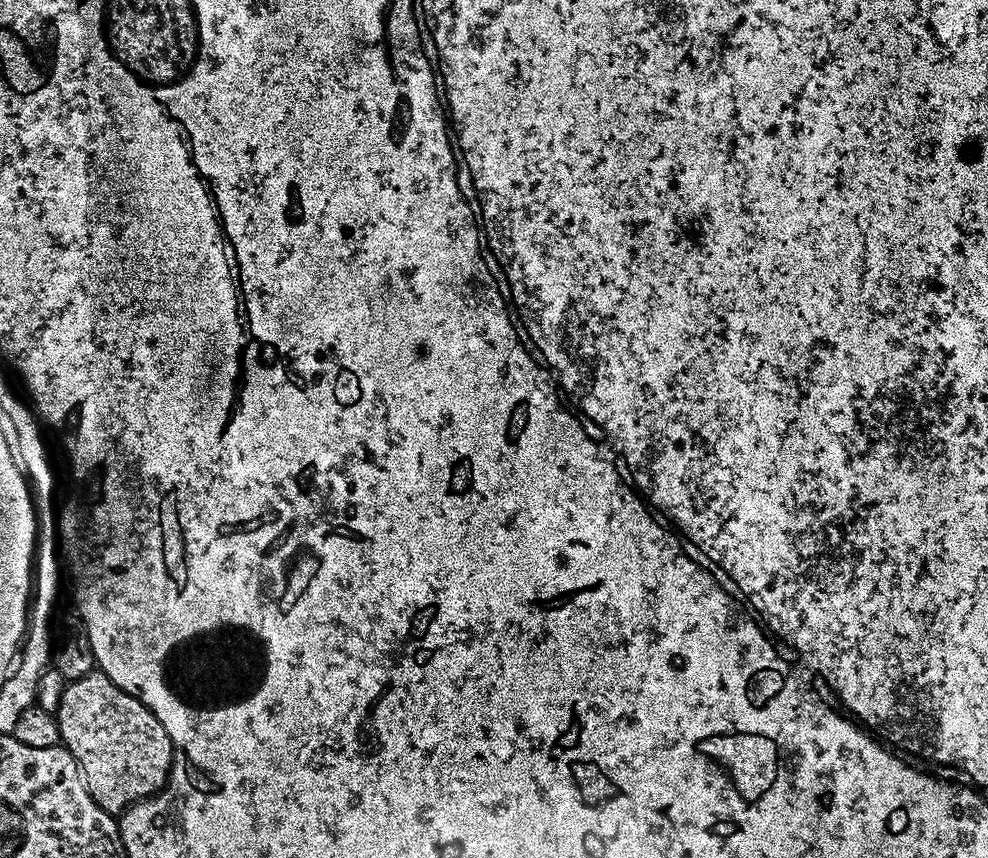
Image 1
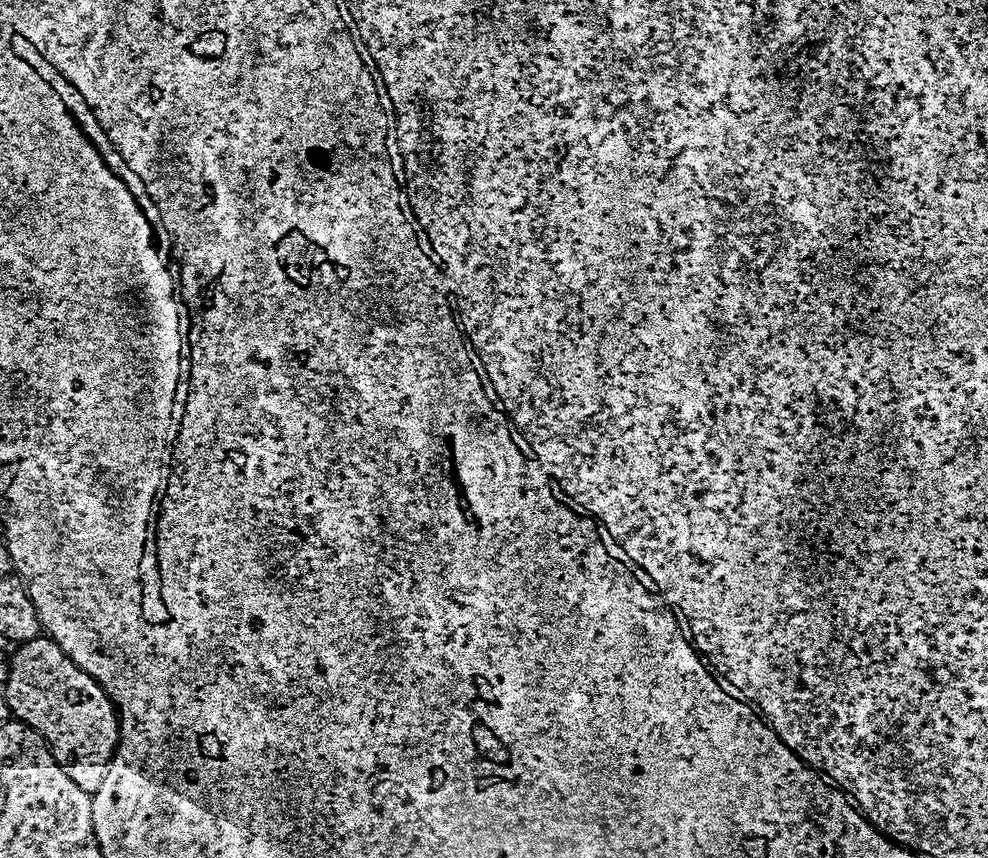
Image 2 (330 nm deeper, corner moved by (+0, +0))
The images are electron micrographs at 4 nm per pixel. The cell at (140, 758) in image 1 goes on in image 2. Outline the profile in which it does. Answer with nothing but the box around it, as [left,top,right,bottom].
[2,634,120,794]

